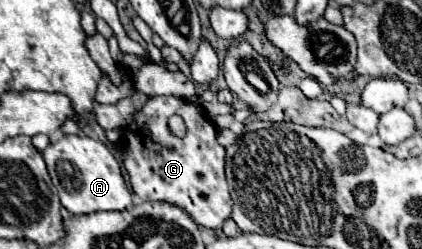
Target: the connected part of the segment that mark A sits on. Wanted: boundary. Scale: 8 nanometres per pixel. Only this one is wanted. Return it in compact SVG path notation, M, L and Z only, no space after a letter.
M64 135L56 143L50 143L42 155L52 183L58 189L60 201L72 215L94 211L124 211L132 205L132 195L122 179L120 163L104 143L86 135Z

